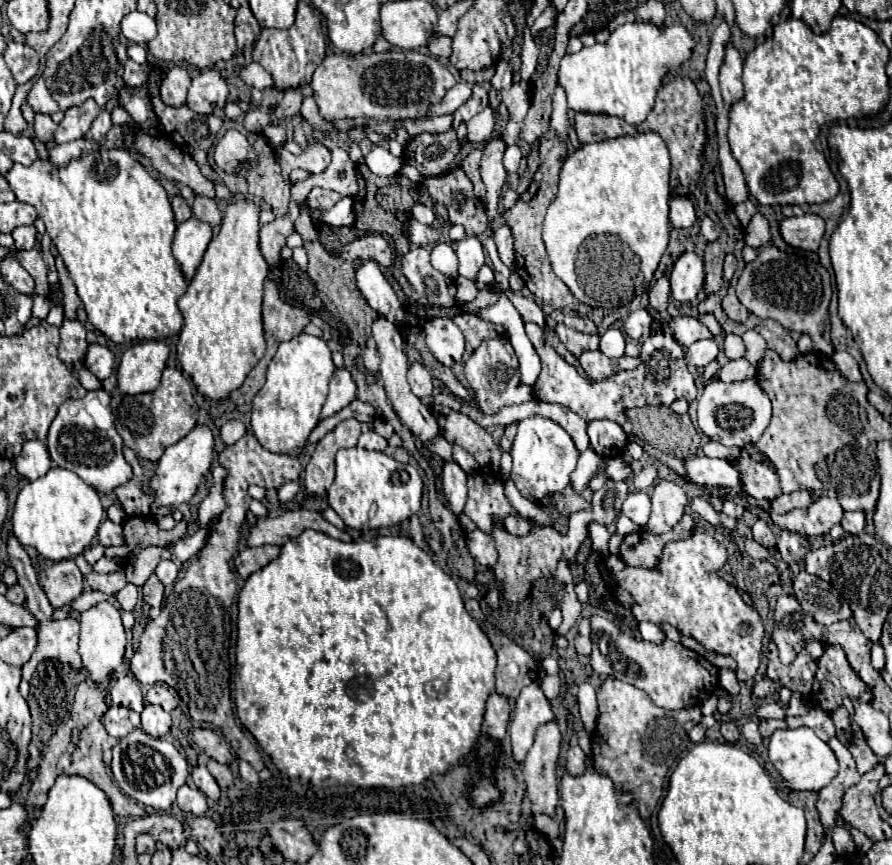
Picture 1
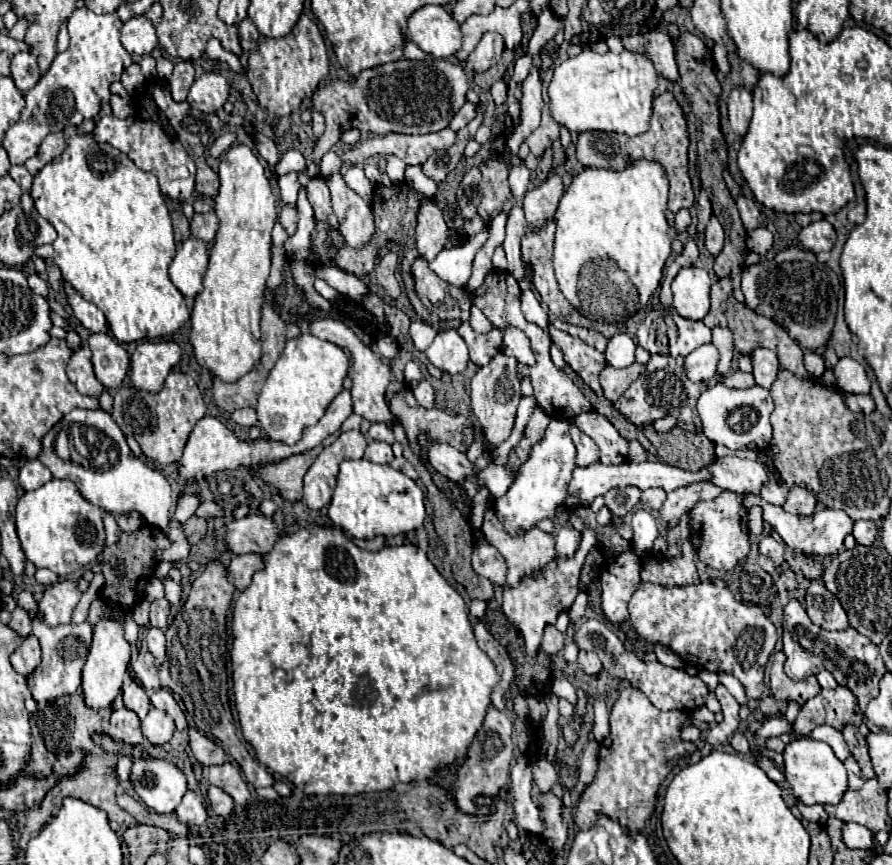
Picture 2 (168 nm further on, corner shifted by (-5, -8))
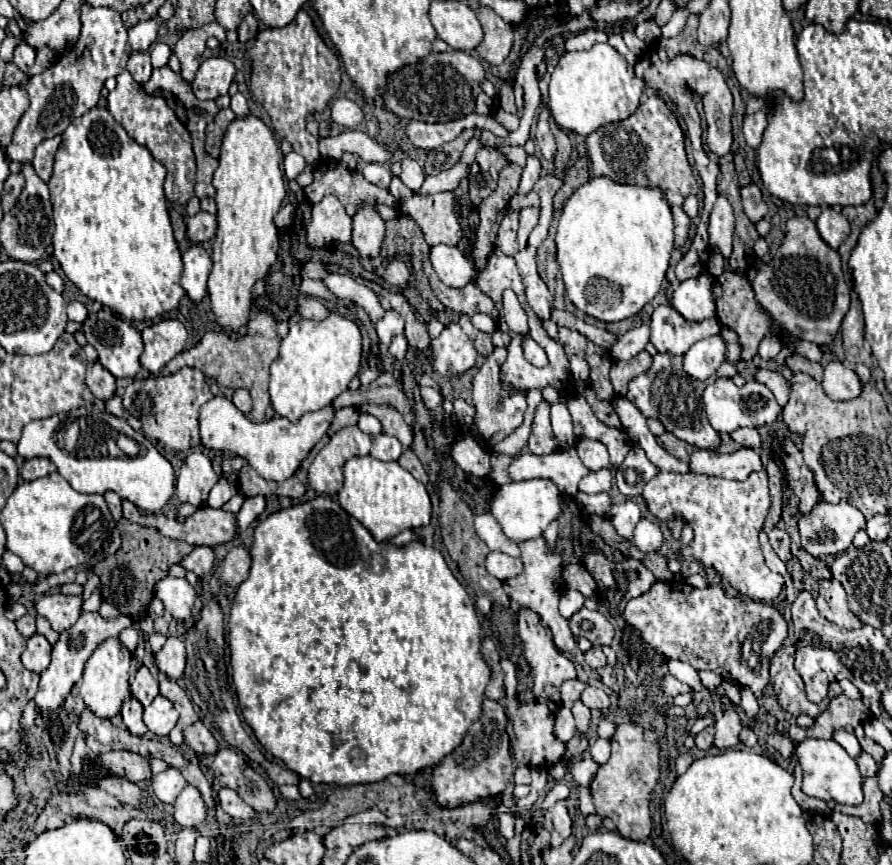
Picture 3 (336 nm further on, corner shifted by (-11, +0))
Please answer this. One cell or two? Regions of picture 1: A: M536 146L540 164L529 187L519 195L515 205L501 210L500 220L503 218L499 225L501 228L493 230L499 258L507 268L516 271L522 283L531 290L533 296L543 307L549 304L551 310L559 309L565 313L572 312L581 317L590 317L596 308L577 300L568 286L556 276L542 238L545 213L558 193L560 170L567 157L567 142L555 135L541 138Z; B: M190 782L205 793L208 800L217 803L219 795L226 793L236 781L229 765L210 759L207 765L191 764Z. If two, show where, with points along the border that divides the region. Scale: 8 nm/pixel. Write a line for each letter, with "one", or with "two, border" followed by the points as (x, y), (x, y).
A: two, border (501, 224), (505, 224), (510, 229), (512, 235), (514, 269)
B: two, border (206, 765), (206, 768), (222, 792)

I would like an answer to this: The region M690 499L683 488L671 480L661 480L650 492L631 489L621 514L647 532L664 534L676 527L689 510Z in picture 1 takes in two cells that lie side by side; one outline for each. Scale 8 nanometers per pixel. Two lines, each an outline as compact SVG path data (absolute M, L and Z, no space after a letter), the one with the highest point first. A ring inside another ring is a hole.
M661 480L649 492L651 513L644 530L664 534L676 527L689 510L690 499L683 488L671 480Z
M631 489L629 495L623 501L621 514L644 529L645 524L649 521L651 506L649 492Z

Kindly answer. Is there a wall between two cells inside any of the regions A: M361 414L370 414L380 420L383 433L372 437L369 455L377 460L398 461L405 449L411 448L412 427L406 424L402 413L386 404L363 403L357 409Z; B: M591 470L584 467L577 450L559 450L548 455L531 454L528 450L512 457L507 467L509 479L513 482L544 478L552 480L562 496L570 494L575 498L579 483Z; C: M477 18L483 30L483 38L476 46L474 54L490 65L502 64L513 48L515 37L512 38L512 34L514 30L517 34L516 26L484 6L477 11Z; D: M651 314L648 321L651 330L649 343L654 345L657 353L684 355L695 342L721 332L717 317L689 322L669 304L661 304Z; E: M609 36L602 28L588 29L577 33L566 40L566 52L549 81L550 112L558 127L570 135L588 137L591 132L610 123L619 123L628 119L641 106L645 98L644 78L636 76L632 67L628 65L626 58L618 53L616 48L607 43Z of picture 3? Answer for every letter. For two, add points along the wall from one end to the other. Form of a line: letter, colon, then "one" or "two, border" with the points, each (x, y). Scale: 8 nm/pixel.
A: two, border (383, 433), (393, 435), (405, 448)
B: one
C: one
D: one
E: two, border (606, 43), (596, 42), (587, 49), (566, 51)

